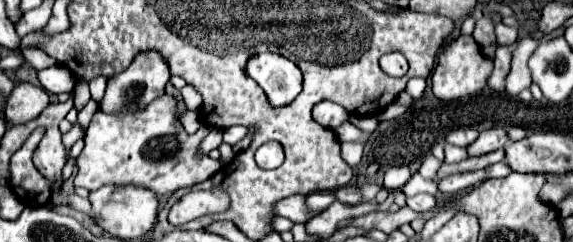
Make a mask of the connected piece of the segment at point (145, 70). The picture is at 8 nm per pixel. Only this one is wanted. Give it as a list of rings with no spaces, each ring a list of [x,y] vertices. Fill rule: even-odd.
[[[142,51],[138,53],[132,63],[128,65],[128,69],[116,73],[114,77],[108,79],[108,87],[106,87],[106,95],[100,101],[100,107],[106,113],[118,113],[118,111],[136,111],[142,109],[144,105],[148,105],[152,99],[156,99],[158,95],[164,93],[164,85],[170,81],[170,67],[166,65],[166,59],[158,53],[158,51]]]

